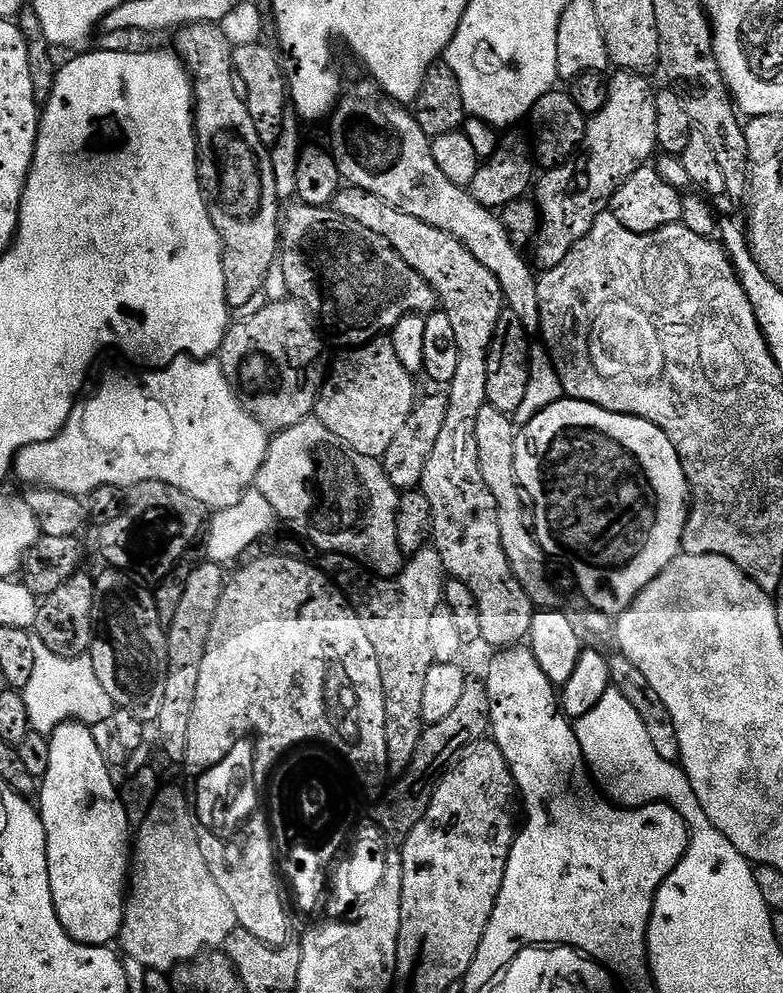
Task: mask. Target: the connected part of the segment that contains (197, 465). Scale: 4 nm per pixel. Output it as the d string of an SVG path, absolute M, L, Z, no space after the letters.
M181 358L172 361L172 363L167 366L157 367L155 370L144 370L148 372L110 373L109 376L101 382L100 389L98 389L89 400L81 399L79 403L77 403L76 407L72 409L66 426L57 436L50 438L46 442L34 442L30 446L23 448L21 452L16 453L14 457L14 476L17 476L22 483L28 484L27 486L58 490L62 494L75 496L77 498L87 498L91 496L94 490L98 490L107 484L110 486L118 486L125 490L131 490L135 484L144 484L140 486L148 486L151 485L148 484L151 480L157 480L157 482L160 483L157 485L178 486L182 490L186 490L205 509L219 510L234 506L256 483L256 476L260 472L260 468L264 464L264 459L268 453L270 432L269 429L259 424L259 422L252 417L251 412L249 412L246 407L245 401L238 395L229 373L227 376L227 374L215 364L216 362L217 361L212 358Z

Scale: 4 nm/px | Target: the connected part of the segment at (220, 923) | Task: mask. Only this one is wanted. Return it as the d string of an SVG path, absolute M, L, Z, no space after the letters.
M167 786L158 790L156 800L134 838L130 885L118 937L118 944L121 944L125 955L137 959L149 971L162 973L173 971L180 964L197 958L203 951L223 947L226 938L239 927L233 903L210 872L185 794L176 786Z

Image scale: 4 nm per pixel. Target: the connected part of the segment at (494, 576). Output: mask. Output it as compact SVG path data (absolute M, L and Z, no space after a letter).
M344 186L336 193L334 207L345 216L364 221L367 228L374 230L374 234L381 236L410 267L418 270L418 274L422 274L422 278L435 288L443 311L448 313L454 325L460 355L458 370L451 384L447 385L449 410L438 442L434 442L434 450L426 462L419 487L430 502L431 539L440 553L445 573L451 579L467 584L478 602L480 640L493 644L496 650L519 645L532 628L534 605L513 576L511 564L503 552L499 514L494 494L483 480L476 437L478 410L488 403L488 351L498 318L506 311L502 286L498 278L494 278L494 274L490 274L490 270L486 270L486 266L482 266L482 262L478 262L462 242L458 242L458 238L414 218L414 214L398 210L390 202L378 198L378 194Z

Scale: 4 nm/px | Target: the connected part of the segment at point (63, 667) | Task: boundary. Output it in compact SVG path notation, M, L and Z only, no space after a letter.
M33 639L33 648L34 672L30 674L30 682L22 689L33 732L51 734L68 720L91 726L113 719L114 705L110 694L106 694L102 682L98 682L98 674L94 674L94 666L87 655L59 656L46 650L38 639Z

